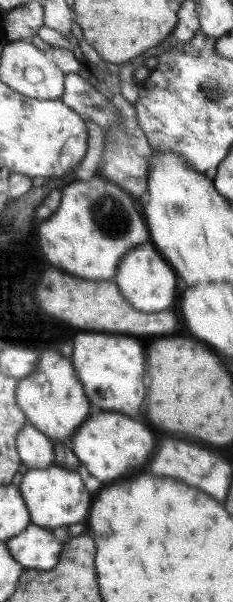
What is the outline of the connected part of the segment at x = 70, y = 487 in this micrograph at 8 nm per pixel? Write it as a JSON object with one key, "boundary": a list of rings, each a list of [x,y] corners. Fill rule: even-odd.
{"boundary":[[[54,464],[46,468],[28,469],[21,478],[18,490],[27,505],[31,524],[52,530],[56,526],[68,526],[86,521],[92,496],[76,471],[66,470]]]}

